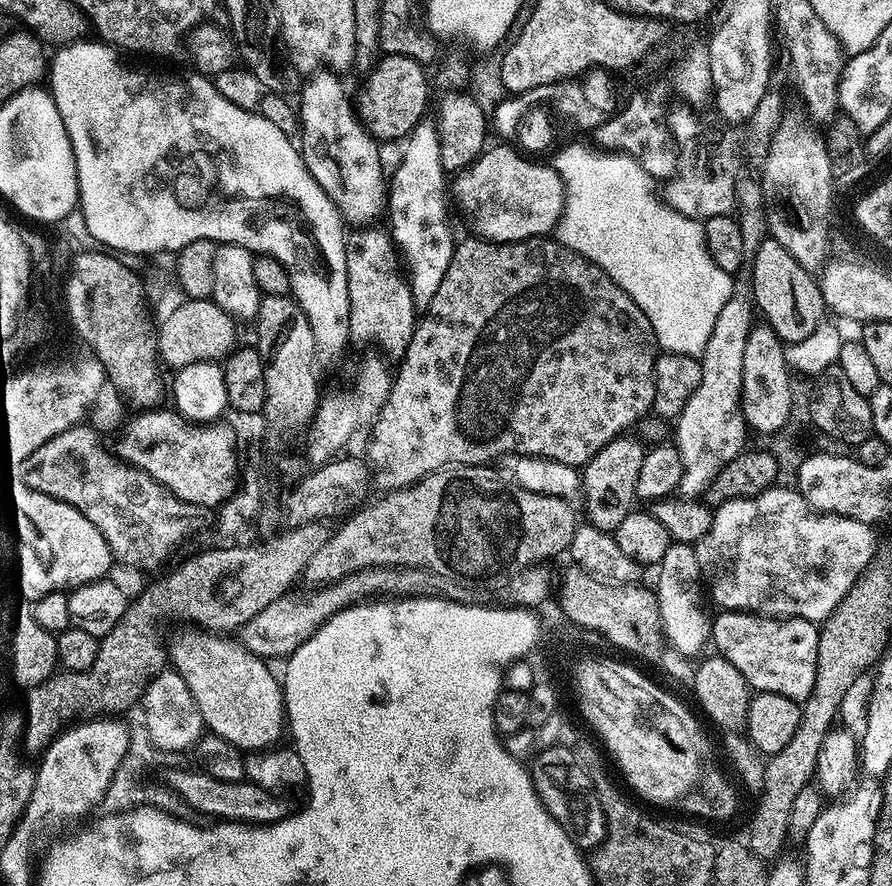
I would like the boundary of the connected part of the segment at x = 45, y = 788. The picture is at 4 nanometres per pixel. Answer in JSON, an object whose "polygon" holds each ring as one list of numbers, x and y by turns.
{"polygon":[[90,718,67,729,72,744,68,744,64,734,53,740,39,757,40,768,35,769,32,797,12,832,10,842,6,842,5,853,32,851,39,836,62,827,67,820,84,815,91,806,101,805,115,771,128,755,130,728,119,722,116,718]]}

